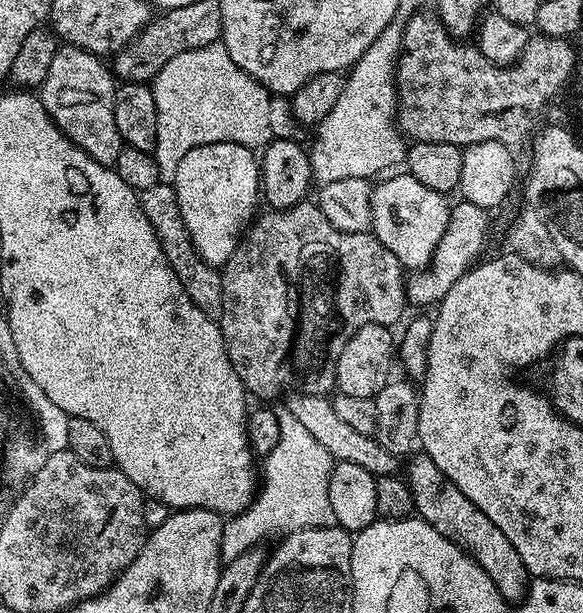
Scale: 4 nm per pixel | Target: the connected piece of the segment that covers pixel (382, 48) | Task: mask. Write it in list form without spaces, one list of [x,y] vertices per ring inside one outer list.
[[[398,20],[380,32],[372,48],[349,71],[336,104],[332,104],[324,120],[318,123],[318,135],[308,146],[310,172],[315,183],[327,186],[332,180],[370,180],[373,174],[385,175],[405,163],[408,146],[396,125],[398,88],[394,85],[394,67],[402,50],[403,33],[403,23]]]

